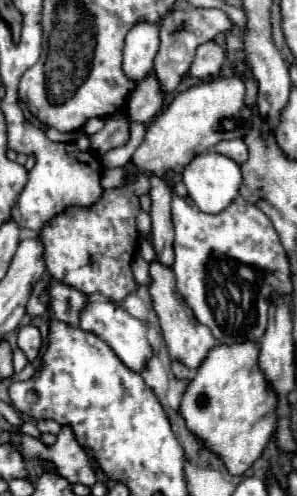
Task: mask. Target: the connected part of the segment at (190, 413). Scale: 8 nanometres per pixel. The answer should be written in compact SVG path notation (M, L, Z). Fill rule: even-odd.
M256 343L216 345L188 383L182 403L186 427L224 461L230 475L242 475L262 455L276 429L278 399L258 367Z

